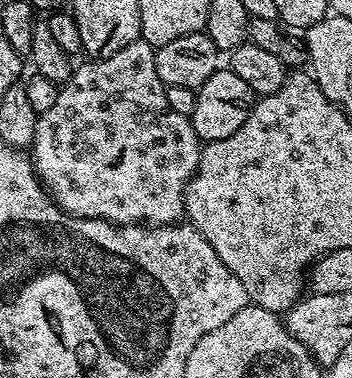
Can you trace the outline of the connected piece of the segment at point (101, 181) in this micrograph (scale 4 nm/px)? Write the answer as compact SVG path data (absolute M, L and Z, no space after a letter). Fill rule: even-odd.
M141 38L132 41L124 50L116 50L103 60L87 59L87 64L82 64L73 69L65 84L61 85L56 94L56 103L52 110L44 110L38 117L38 124L34 127L34 142L32 145L32 159L34 171L42 181L42 187L50 193L51 200L69 216L80 216L84 220L107 220L110 224L144 224L157 226L160 224L177 224L183 219L186 211L186 187L198 168L202 157L203 145L200 143L190 117L176 114L172 106L168 106L166 85L163 84L160 74L156 74L155 45Z

